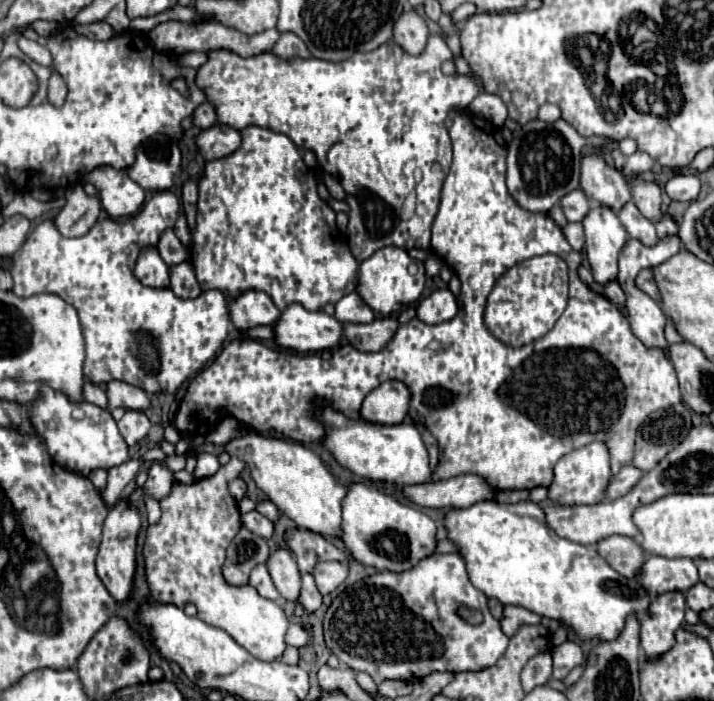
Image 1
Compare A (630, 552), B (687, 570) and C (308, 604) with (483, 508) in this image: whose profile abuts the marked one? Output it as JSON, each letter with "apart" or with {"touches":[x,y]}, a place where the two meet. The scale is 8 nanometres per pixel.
{"A":{"touches":[610,565]},"B":{"touches":[643,587]},"C":"apart"}

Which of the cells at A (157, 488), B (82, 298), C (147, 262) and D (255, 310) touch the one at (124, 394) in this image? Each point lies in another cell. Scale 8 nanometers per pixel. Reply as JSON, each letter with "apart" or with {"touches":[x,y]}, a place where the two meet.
{"A":"apart","B":{"touches":[130,384]},"C":"apart","D":"apart"}

